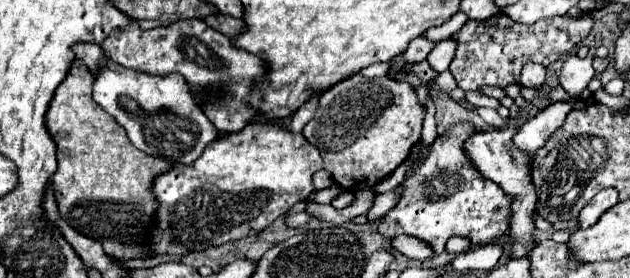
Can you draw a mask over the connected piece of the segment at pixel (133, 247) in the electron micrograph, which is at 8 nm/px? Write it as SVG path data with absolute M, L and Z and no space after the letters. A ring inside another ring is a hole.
M74 60L46 112L46 128L58 154L58 170L52 176L58 212L68 226L96 238L108 256L146 258L144 234L152 226L156 212L152 178L168 170L170 164L164 158L154 158L134 148L114 118L92 102L90 88L92 72Z

